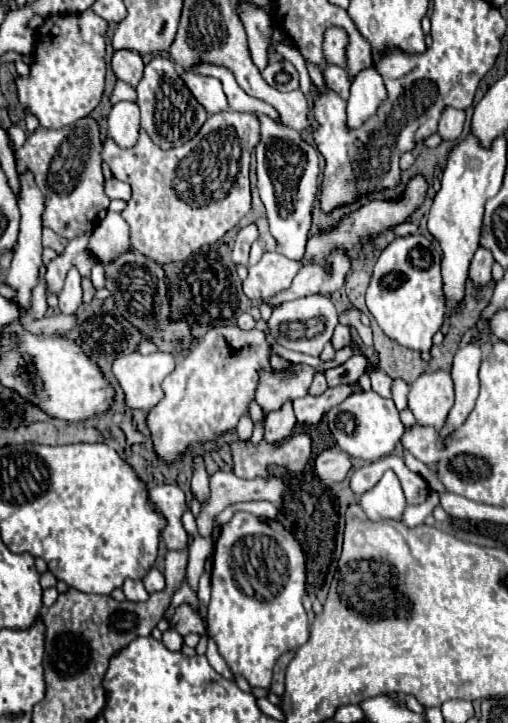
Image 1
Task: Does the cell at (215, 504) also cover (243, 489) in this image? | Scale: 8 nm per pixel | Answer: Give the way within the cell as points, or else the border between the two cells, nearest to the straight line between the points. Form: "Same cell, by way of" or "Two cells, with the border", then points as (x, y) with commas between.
Same cell, by way of (229, 495)

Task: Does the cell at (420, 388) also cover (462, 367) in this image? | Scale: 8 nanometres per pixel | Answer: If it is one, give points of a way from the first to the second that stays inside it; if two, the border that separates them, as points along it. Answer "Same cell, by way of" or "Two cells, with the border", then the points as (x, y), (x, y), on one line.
Two cells, with the border (441, 431), (454, 404), (454, 382), (450, 371)

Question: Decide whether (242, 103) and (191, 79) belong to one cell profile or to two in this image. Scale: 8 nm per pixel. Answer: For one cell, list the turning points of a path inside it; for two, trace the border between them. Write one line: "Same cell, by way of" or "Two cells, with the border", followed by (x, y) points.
Two cells, with the border (194, 71), (197, 71), (199, 74), (204, 74), (205, 76), (218, 78), (222, 82), (223, 90), (227, 95), (227, 100), (230, 106), (229, 110)

